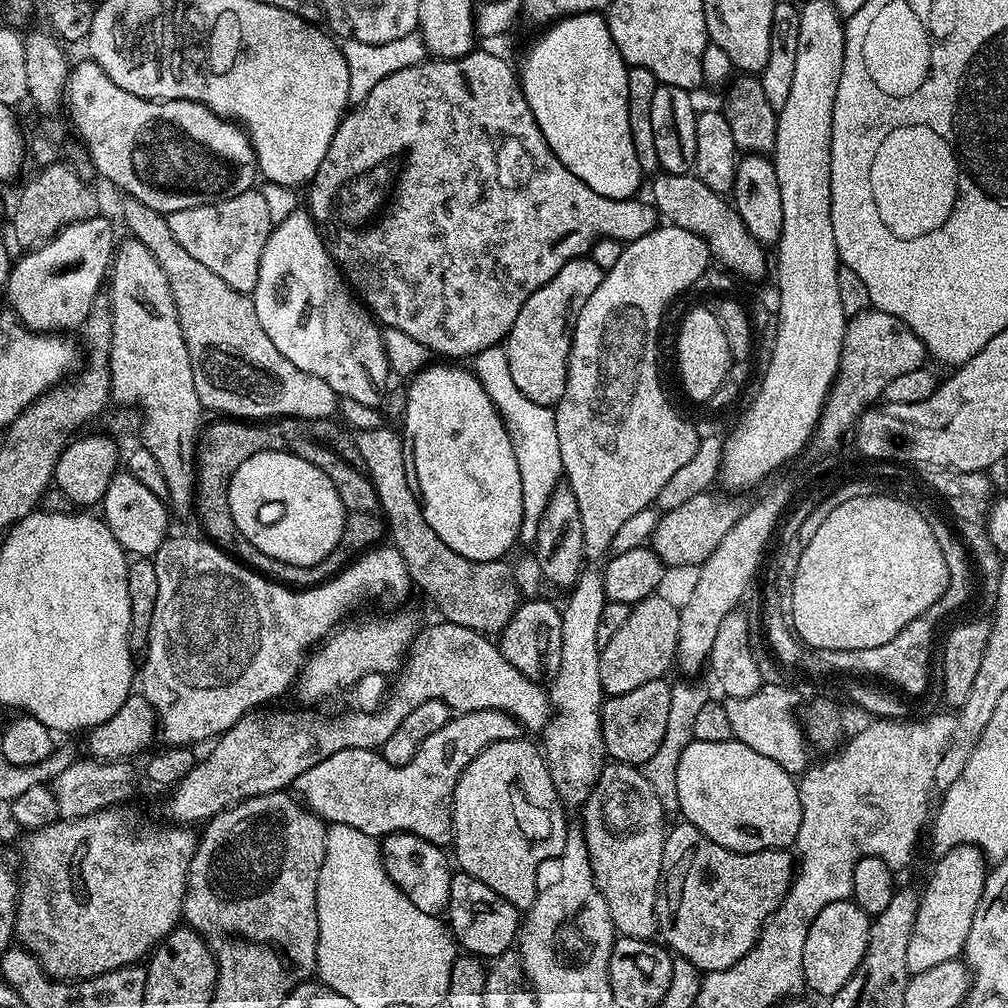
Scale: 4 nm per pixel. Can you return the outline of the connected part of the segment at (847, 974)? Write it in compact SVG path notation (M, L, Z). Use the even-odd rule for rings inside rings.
M851 899L830 902L830 906L818 910L818 918L810 922L806 947L802 949L804 983L809 993L817 992L823 998L831 998L850 982L854 970L858 970L862 962L862 954L866 954L869 923L868 915Z

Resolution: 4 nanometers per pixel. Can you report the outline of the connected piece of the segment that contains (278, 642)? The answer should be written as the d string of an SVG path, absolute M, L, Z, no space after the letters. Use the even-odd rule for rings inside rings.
M169 535L168 539L162 542L162 546L154 557L156 569L158 570L158 602L154 606L154 619L150 621L150 634L148 635L148 651L143 653L144 665L138 668L138 688L155 710L158 717L159 727L162 729L162 740L168 746L183 745L197 746L203 740L215 741L223 732L230 730L247 712L259 709L267 700L280 696L284 691L295 685L301 668L310 653L325 638L332 635L334 629L349 615L351 608L356 608L360 600L368 600L371 596L393 596L400 600L408 591L413 591L414 585L408 570L403 562L402 554L393 546L387 548L376 548L373 552L365 554L361 560L353 562L349 568L341 567L339 572L331 580L325 581L316 587L305 587L297 590L295 587L278 584L269 580L267 576L261 576L259 572L245 566L241 561L231 557L223 548L209 542L207 539L195 540L192 536Z

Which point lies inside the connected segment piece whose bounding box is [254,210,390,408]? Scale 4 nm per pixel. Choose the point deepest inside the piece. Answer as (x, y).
(305, 305)

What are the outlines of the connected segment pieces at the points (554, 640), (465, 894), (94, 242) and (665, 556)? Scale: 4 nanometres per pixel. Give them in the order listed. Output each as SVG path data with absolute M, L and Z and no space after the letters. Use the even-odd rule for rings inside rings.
M528 598L520 604L509 624L502 631L498 643L504 653L506 662L514 666L526 678L537 682L551 682L558 674L558 666L562 666L562 618L561 609L556 608L548 600Z
M456 870L450 882L450 898L446 923L459 947L477 958L495 958L517 943L522 923L521 913L502 894L494 894L486 882L478 882L470 874Z
M101 214L62 228L49 244L25 251L24 257L11 265L6 285L12 303L9 305L31 332L68 334L71 328L83 325L105 287L118 243L118 235L106 216Z
M711 491L697 494L690 502L682 502L682 506L674 506L674 510L663 513L656 529L652 531L650 547L658 559L669 569L688 568L691 564L701 566L717 550L722 538L726 537L730 528L743 516L746 508L736 498L719 500Z

